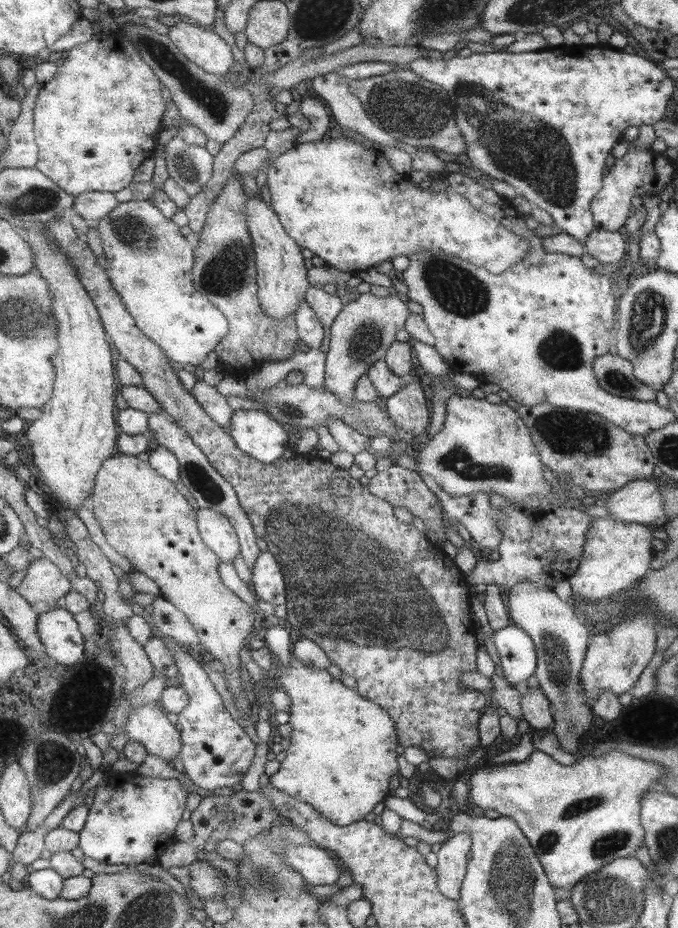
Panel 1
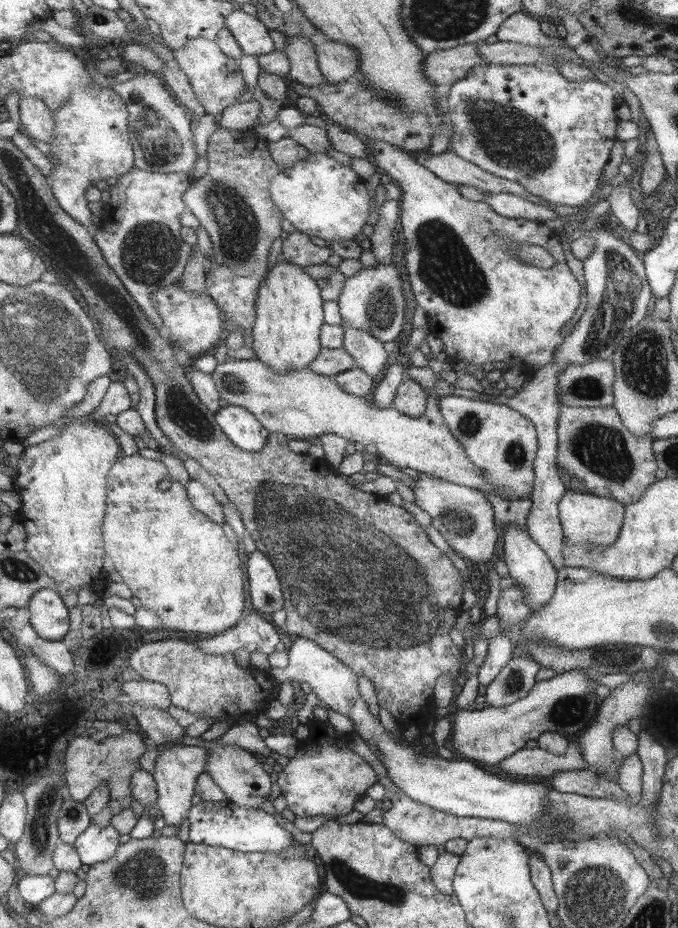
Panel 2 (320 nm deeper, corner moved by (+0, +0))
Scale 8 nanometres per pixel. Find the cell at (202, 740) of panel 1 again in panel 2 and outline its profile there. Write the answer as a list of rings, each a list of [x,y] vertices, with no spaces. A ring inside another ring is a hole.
[[[235,745],[215,746],[209,749],[207,772],[213,780],[226,792],[227,799],[245,809],[261,809],[261,804],[271,802],[274,797],[274,783],[276,775],[265,772],[265,768],[255,758],[253,753],[242,750]]]

